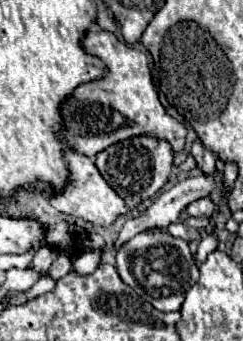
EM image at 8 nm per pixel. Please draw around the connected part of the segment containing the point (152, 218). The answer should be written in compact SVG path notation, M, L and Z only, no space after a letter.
M193 176L183 182L177 182L171 190L163 192L147 210L143 210L137 218L129 218L115 242L115 248L123 246L123 242L131 240L135 234L153 228L153 226L169 226L179 220L179 214L187 204L209 196L209 192L217 186L215 176Z

